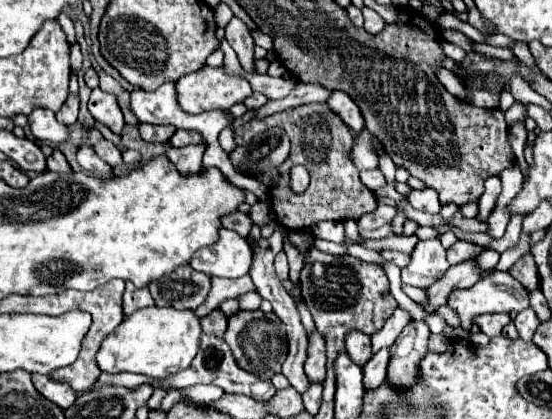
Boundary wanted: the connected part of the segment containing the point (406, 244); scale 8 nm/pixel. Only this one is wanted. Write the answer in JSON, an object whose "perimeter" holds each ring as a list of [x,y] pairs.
{"perimeter":[[[393,236],[385,240],[367,240],[365,248],[371,250],[399,250],[405,254],[411,254],[411,250],[417,246],[419,238],[417,236]]]}

